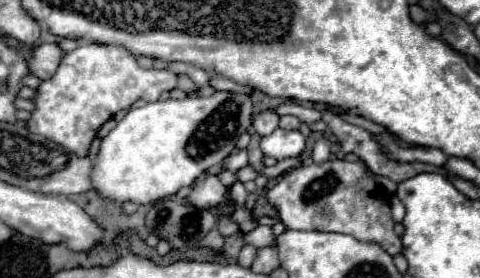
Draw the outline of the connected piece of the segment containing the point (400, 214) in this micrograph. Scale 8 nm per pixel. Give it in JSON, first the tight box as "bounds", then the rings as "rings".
{"bounds":[390,195,405,223],"rings":[[[392,195],[390,199],[391,214],[395,223],[401,223],[405,216],[405,207],[396,195]]]}

